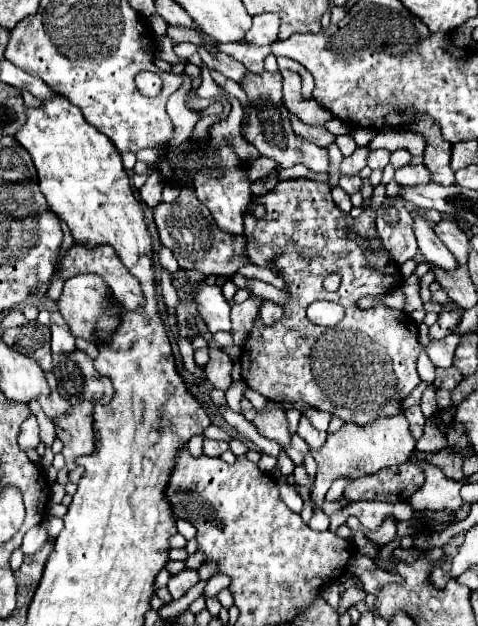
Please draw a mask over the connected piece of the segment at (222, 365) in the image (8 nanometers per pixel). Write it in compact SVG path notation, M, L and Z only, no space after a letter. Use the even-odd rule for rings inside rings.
M211 350L211 358L209 358L209 364L205 366L205 372L207 372L207 380L215 388L229 390L229 386L233 382L231 368L233 368L233 362L229 360L229 356L223 350Z

